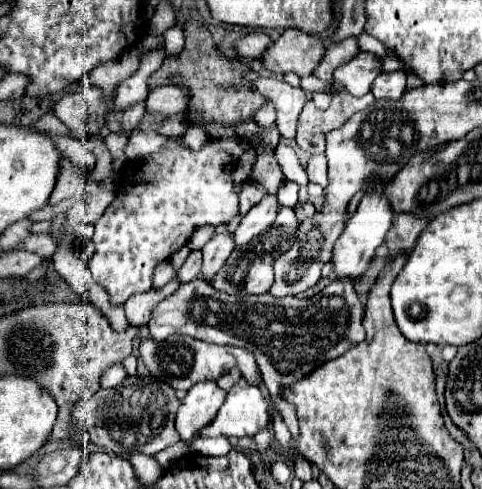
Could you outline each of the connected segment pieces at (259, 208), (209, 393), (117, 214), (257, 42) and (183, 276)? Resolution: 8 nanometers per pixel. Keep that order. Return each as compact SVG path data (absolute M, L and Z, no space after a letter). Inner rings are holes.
M267 194L259 204L255 204L251 208L251 212L243 216L239 228L235 230L237 246L247 244L251 238L255 238L263 230L267 230L275 222L279 210L281 210L281 204L275 194Z
M201 382L187 392L175 420L175 428L181 434L183 442L191 440L195 432L213 422L215 414L225 402L225 396L227 392L221 390L217 382Z
M173 138L173 144L169 148L165 148L163 152L145 156L141 160L143 178L141 180L123 178L121 192L115 198L121 202L111 202L111 206L105 210L105 214L95 224L95 238L93 238L95 254L87 264L93 274L93 280L109 292L113 304L125 304L125 300L129 296L151 290L153 268L159 262L167 260L181 246L185 246L197 228L201 228L205 224L219 226L223 222L229 222L239 212L237 192L247 182L251 164L259 156L257 142L249 142L245 138L241 138L241 140L211 140L199 152L179 148L177 142L179 142L179 138Z
M249 32L245 38L237 42L237 54L247 60L259 58L261 54L265 54L265 48L269 48L271 42L273 38L265 32Z
M191 250L191 254L187 256L185 264L179 270L179 280L181 282L189 282L189 280L199 276L199 270L201 270L201 252L199 250Z

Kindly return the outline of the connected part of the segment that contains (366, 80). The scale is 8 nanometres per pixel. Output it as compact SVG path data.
M359 52L343 66L335 68L335 82L341 84L353 96L365 96L371 92L373 80L383 74L381 60L371 52Z

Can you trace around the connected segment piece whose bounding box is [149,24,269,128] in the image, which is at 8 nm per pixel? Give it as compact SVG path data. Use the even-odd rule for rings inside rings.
M187 26L185 30L185 48L179 54L167 56L157 72L149 76L149 90L163 86L163 84L177 84L175 78L179 76L185 86L191 92L191 100L187 106L187 118L199 116L203 124L215 124L215 126L241 126L253 120L255 112L267 104L265 100L245 78L245 74L251 72L251 66L243 58L229 58L219 52L215 46L211 34L207 28ZM225 84L231 84L231 88L225 88Z

